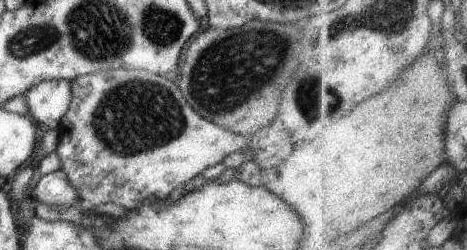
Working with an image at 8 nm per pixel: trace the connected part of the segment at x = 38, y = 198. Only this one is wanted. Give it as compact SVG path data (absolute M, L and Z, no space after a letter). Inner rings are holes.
M62 170L42 176L33 188L34 202L46 206L69 207L80 205L80 194L69 184Z

